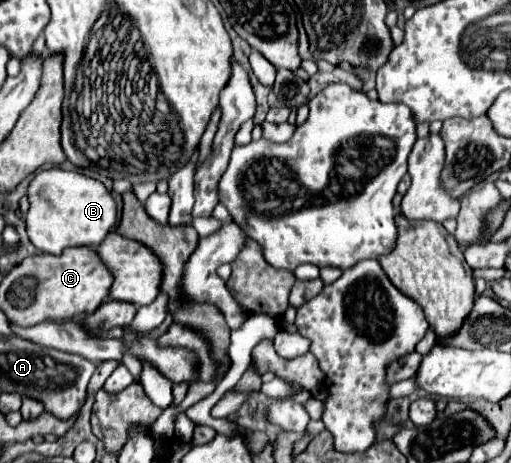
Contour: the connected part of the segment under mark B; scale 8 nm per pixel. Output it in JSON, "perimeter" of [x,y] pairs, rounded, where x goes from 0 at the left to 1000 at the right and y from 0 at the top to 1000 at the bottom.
{"perimeter":[[[119,363],[80,367],[53,410],[61,449],[49,467],[53,510],[65,531],[92,549],[119,549],[135,531],[194,531],[229,479],[217,415],[190,389]]]}

